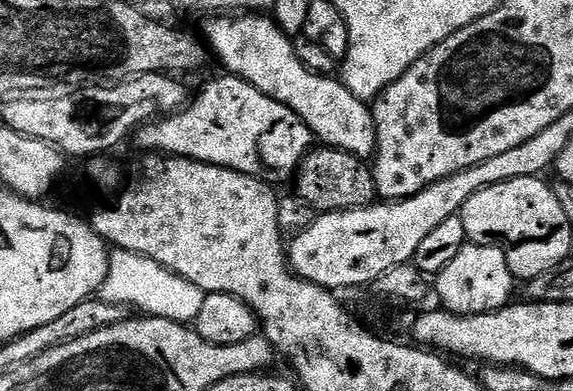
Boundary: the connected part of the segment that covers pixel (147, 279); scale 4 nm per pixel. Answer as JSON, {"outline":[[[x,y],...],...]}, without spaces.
{"outline":[[[113,251],[109,255],[109,274],[99,290],[100,300],[116,305],[127,305],[141,315],[162,317],[182,323],[196,322],[199,307],[203,307],[206,293],[195,283],[175,275],[167,267],[138,253]]]}

